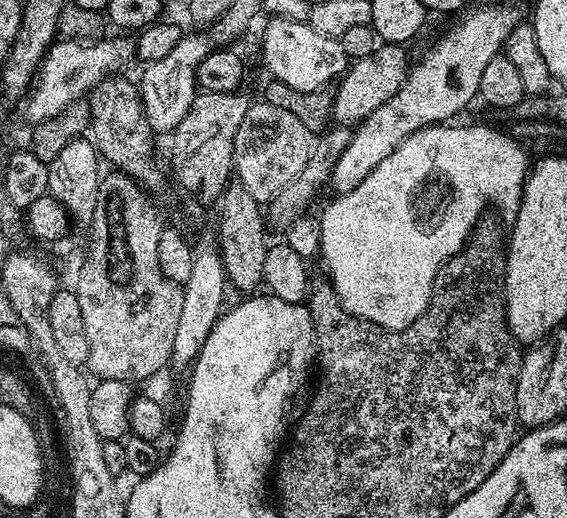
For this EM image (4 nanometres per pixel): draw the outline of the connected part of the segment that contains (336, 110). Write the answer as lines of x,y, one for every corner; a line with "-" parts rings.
383,43
376,51
369,53
369,57
361,57
348,66
334,88
336,91
333,91
331,113
336,124
358,125
362,119
373,113
373,109
385,105
389,97
398,93
403,82
407,80
407,50
406,46
398,43

